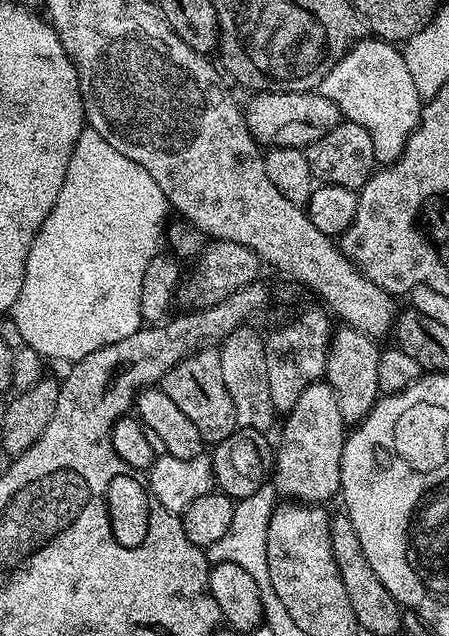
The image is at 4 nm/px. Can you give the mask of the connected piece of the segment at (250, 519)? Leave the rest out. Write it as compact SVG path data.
M267 482L258 488L258 492L239 499L234 508L233 519L229 529L214 544L207 547L206 553L211 563L238 564L246 572L254 576L258 584L259 594L262 596L262 606L272 606L272 602L281 602L278 594L270 584L269 565L266 561L266 532L268 531L270 516L278 504L278 495L273 483Z

